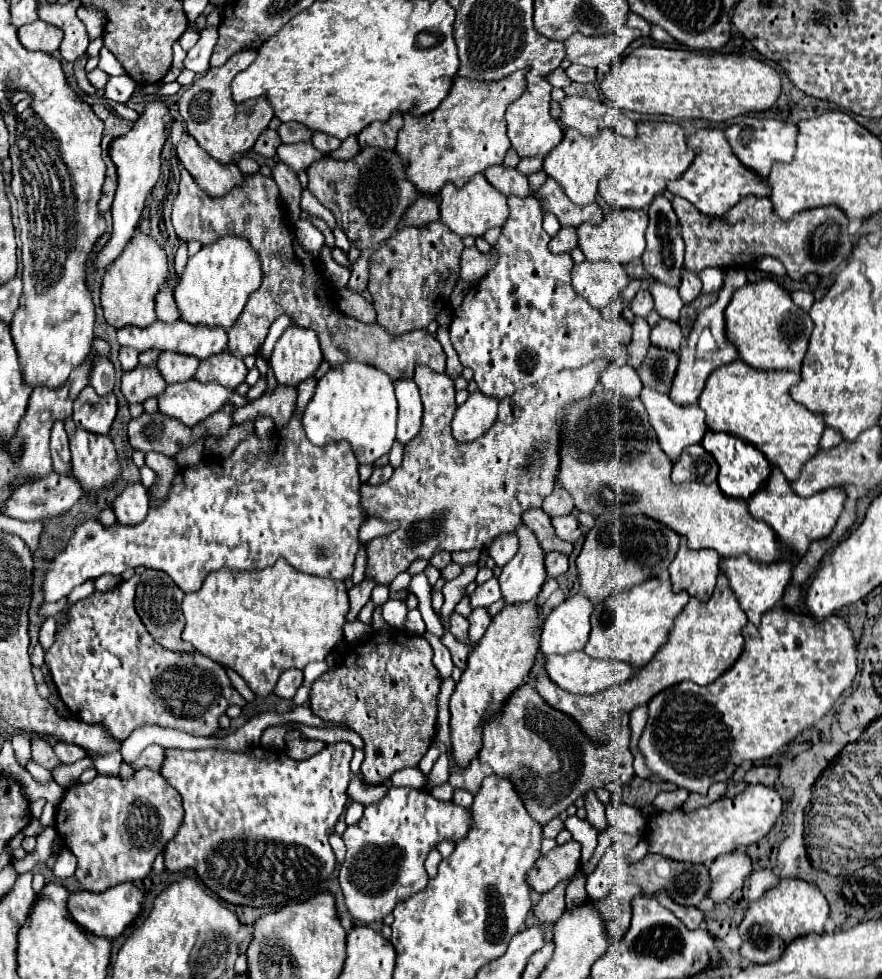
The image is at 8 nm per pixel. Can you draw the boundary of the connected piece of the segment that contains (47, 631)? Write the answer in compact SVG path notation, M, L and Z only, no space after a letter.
M47 618L47 622L43 624L43 628L39 632L39 642L41 642L43 652L49 650L49 646L53 644L53 638L55 638L55 620L53 618Z

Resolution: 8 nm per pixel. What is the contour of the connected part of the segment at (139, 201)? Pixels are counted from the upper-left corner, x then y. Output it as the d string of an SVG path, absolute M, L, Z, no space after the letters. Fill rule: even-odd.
M165 100L147 102L145 110L139 114L133 128L125 136L115 138L113 144L111 144L109 156L117 166L119 186L117 186L115 200L113 200L113 206L111 206L113 234L111 234L111 240L107 242L107 246L97 254L99 268L107 268L123 252L123 248L131 240L131 236L133 236L133 232L137 228L137 222L141 218L145 200L147 200L151 188L155 186L155 182L159 178L159 162L161 162L159 154L161 154L161 148L163 148L163 144L167 140L163 116L167 116L167 112L169 112L169 104Z

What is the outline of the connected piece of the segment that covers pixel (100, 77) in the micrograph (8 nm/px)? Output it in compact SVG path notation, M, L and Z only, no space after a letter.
M95 68L95 70L87 72L87 80L91 82L91 86L95 86L95 88L103 90L103 88L105 88L105 84L107 84L107 80L109 80L109 76L107 76L103 70Z

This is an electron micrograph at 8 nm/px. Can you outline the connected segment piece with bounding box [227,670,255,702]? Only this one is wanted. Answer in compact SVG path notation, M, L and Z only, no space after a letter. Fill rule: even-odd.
M227 670L227 674L229 674L229 680L231 680L233 688L245 698L245 702L253 702L253 700L255 700L255 694L249 690L247 682L245 682L237 672L233 672L233 670Z

